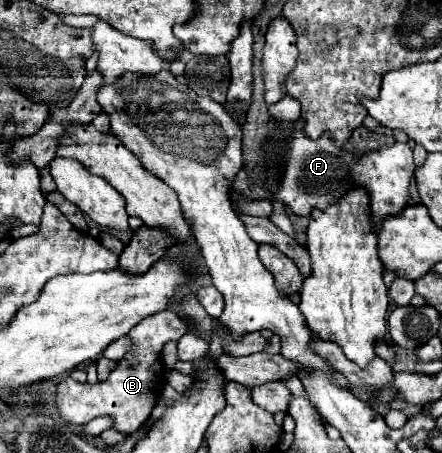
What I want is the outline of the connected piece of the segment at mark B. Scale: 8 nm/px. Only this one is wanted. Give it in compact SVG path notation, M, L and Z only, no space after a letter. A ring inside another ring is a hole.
M166 309L142 319L142 323L138 323L128 333L128 339L132 343L130 351L118 361L118 367L110 373L106 381L90 385L90 383L78 383L72 377L66 377L58 385L56 399L58 399L62 421L72 425L84 425L96 417L112 415L114 429L124 433L138 431L140 425L150 417L156 401L160 399L166 387L166 367L162 363L162 347L168 341L178 341L188 331L190 331L190 321L176 311Z

